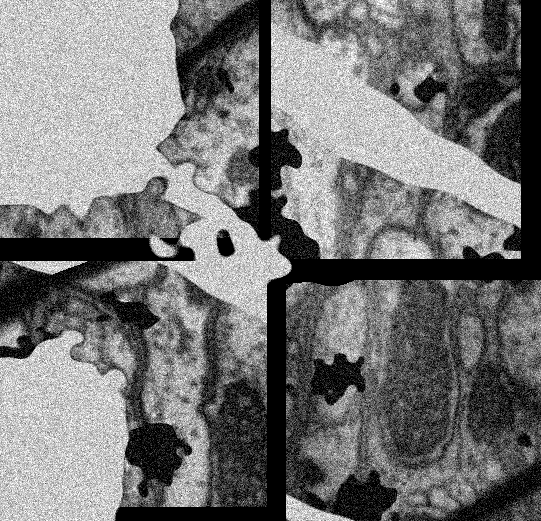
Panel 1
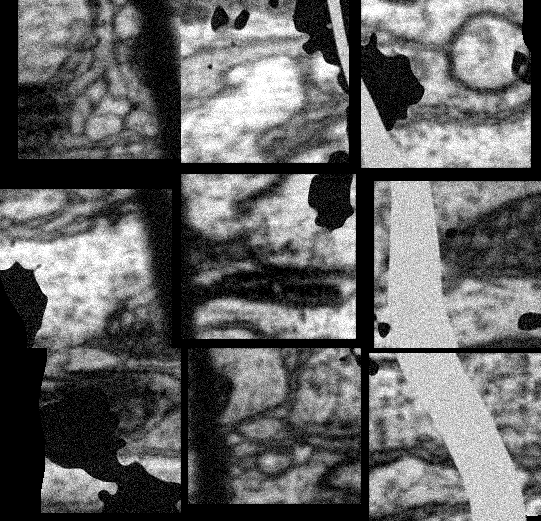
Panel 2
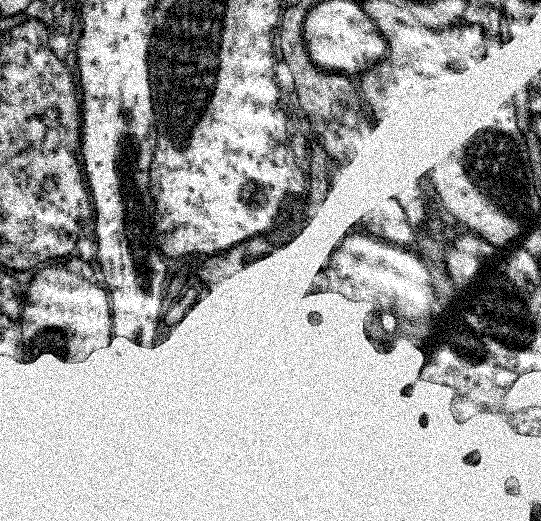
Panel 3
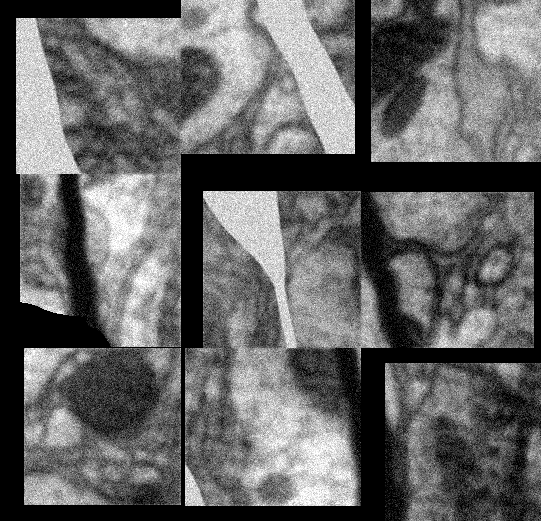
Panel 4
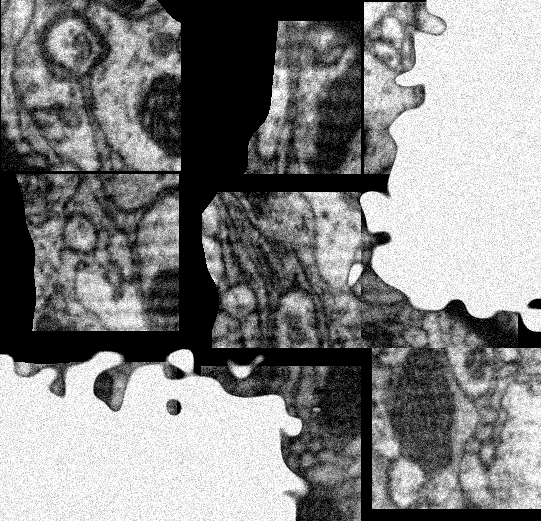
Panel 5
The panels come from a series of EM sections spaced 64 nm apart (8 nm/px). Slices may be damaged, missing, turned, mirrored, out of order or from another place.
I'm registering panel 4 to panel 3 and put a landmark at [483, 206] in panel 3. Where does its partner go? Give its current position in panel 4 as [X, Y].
[194, 124]

